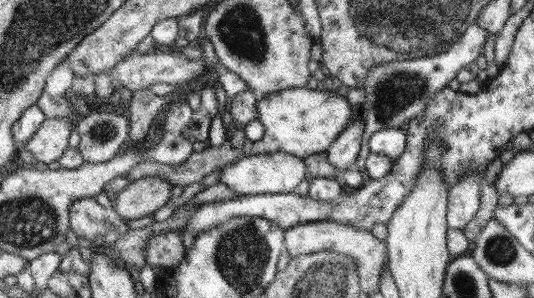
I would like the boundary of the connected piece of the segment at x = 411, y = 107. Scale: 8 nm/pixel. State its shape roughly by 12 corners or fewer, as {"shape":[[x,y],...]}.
{"shape":[[473,22],[447,50],[377,63],[365,77],[369,136],[404,128],[476,62],[488,33]]}

